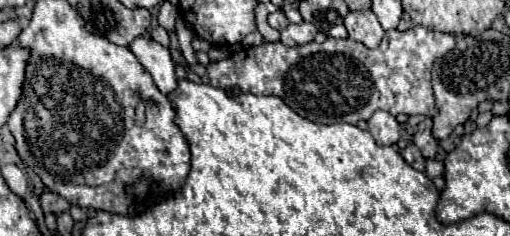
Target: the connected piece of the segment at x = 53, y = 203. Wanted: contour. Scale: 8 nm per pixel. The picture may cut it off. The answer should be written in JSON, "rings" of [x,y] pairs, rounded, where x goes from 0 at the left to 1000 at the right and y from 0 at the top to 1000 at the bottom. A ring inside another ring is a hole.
{"rings":[[[88,805],[76,839],[80,881],[88,907],[116,907],[116,898],[135,898],[135,856],[127,856],[127,839],[112,839],[112,822],[100,822],[96,805]]]}

